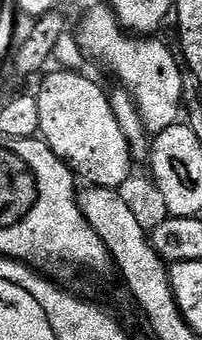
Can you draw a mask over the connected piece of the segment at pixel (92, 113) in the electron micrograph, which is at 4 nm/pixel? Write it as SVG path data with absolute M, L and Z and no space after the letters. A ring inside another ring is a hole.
M67 69L49 74L37 90L37 111L41 111L42 140L82 180L84 177L88 186L119 189L132 176L133 158L125 131L121 131L121 123L117 123L117 115L113 115L108 90L103 90L93 78Z

